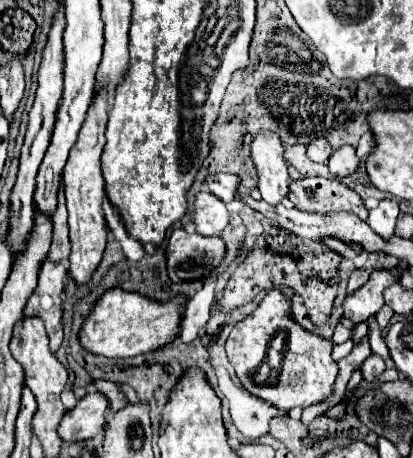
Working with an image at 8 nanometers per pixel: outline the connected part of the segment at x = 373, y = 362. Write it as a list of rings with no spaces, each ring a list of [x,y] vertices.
[[[370,355],[364,363],[362,363],[362,367],[360,367],[360,371],[362,371],[362,375],[364,375],[364,379],[366,381],[374,381],[376,377],[380,377],[380,373],[386,369],[386,363],[384,363],[384,359],[380,357],[380,355]]]

